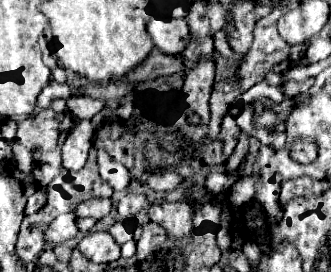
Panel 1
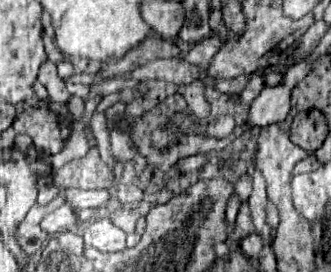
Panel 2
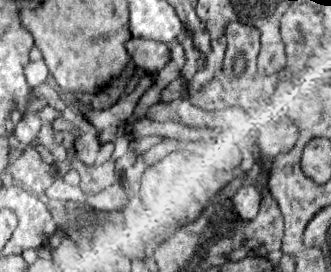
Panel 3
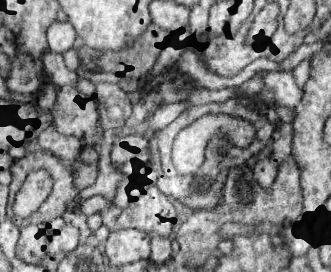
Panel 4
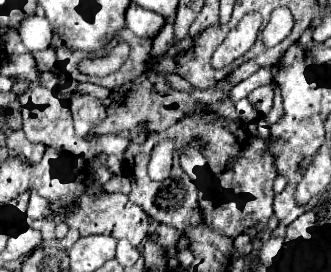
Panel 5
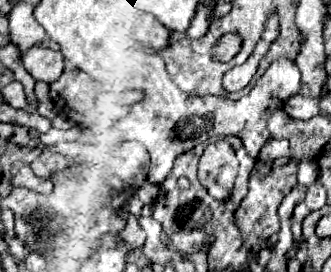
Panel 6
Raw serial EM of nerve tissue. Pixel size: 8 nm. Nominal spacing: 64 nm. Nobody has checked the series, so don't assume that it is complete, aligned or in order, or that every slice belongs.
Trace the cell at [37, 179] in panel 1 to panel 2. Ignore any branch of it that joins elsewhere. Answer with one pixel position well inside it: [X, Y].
[77, 147]

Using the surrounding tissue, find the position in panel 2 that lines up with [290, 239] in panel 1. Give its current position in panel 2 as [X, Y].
[297, 219]

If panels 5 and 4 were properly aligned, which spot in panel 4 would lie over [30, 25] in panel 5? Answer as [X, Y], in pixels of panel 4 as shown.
[51, 24]

